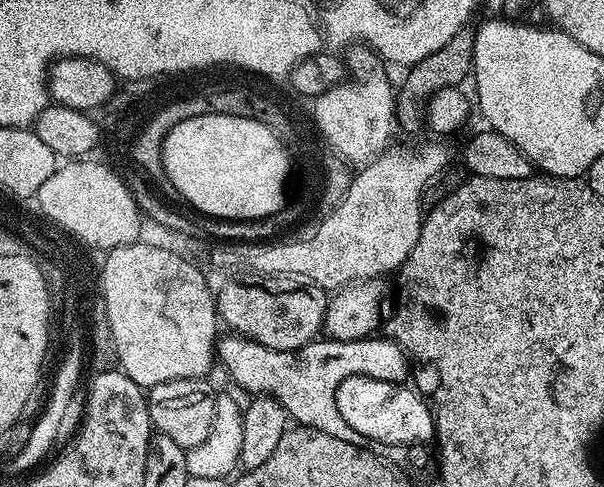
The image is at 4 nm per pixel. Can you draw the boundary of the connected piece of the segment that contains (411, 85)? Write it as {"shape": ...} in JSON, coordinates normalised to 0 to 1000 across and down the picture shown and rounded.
{"shape":[[[778,55],[763,60],[730,103],[717,103],[717,111],[709,111],[705,119],[697,119],[697,127],[679,133],[672,142],[674,158],[667,164],[667,175],[659,175],[654,199],[654,242],[659,261],[667,261],[674,271],[687,271],[704,255],[704,224],[707,207],[724,193],[724,185],[732,181],[752,181],[765,175],[767,162],[781,154],[786,138],[786,66]]]}

